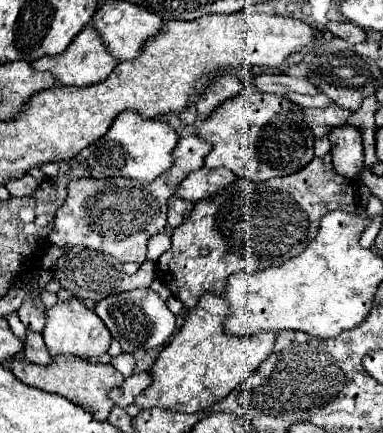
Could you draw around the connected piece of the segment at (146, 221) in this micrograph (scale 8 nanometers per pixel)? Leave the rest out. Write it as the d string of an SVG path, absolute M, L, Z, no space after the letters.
M198 134L182 136L178 140L178 148L174 150L174 164L170 170L160 174L154 182L144 184L130 178L78 178L68 182L68 198L58 208L54 218L54 228L48 236L48 240L60 248L68 246L84 246L90 250L98 250L104 254L114 256L120 262L136 262L142 264L146 260L146 242L150 236L166 230L166 202L174 194L174 188L188 176L188 172L194 172L198 166L204 164L204 158L212 150L210 142L200 138Z

